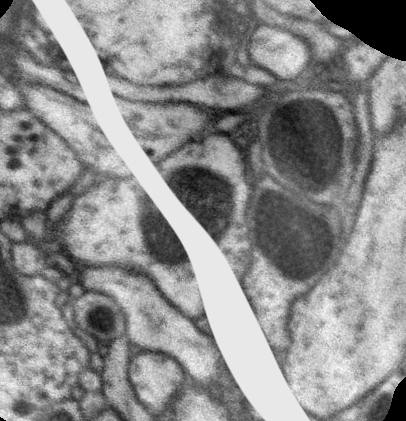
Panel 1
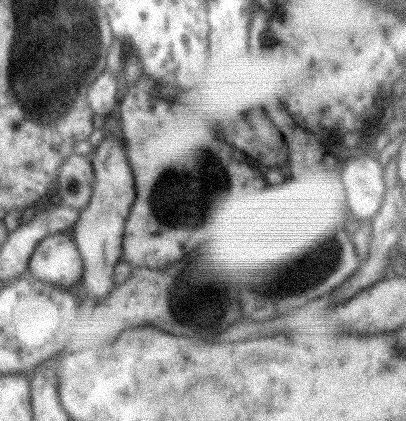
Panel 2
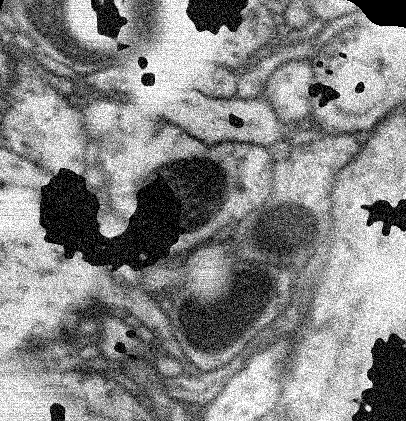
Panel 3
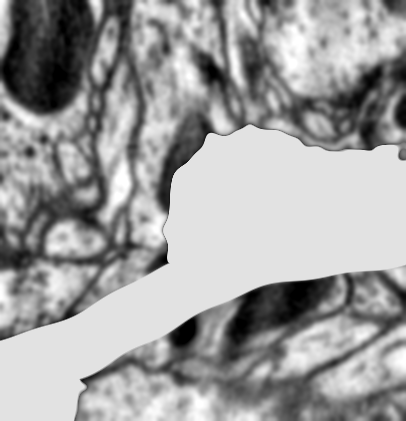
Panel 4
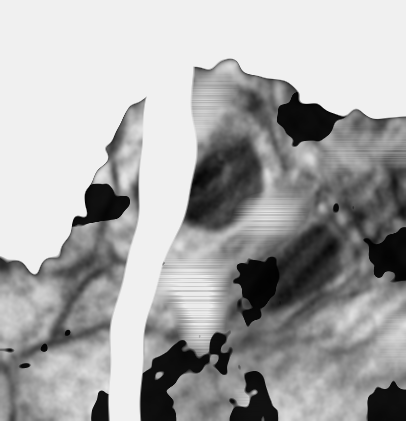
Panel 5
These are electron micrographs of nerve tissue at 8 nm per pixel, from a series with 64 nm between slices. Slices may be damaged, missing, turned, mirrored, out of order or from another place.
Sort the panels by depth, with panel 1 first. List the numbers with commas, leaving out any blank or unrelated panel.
1, 2, 3, 5, 4

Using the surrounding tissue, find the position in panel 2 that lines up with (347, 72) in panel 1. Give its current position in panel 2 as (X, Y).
(382, 258)

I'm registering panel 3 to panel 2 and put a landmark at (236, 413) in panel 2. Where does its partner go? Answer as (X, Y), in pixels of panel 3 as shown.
(384, 306)

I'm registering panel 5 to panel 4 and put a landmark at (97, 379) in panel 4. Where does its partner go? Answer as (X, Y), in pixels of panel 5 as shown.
(65, 342)

